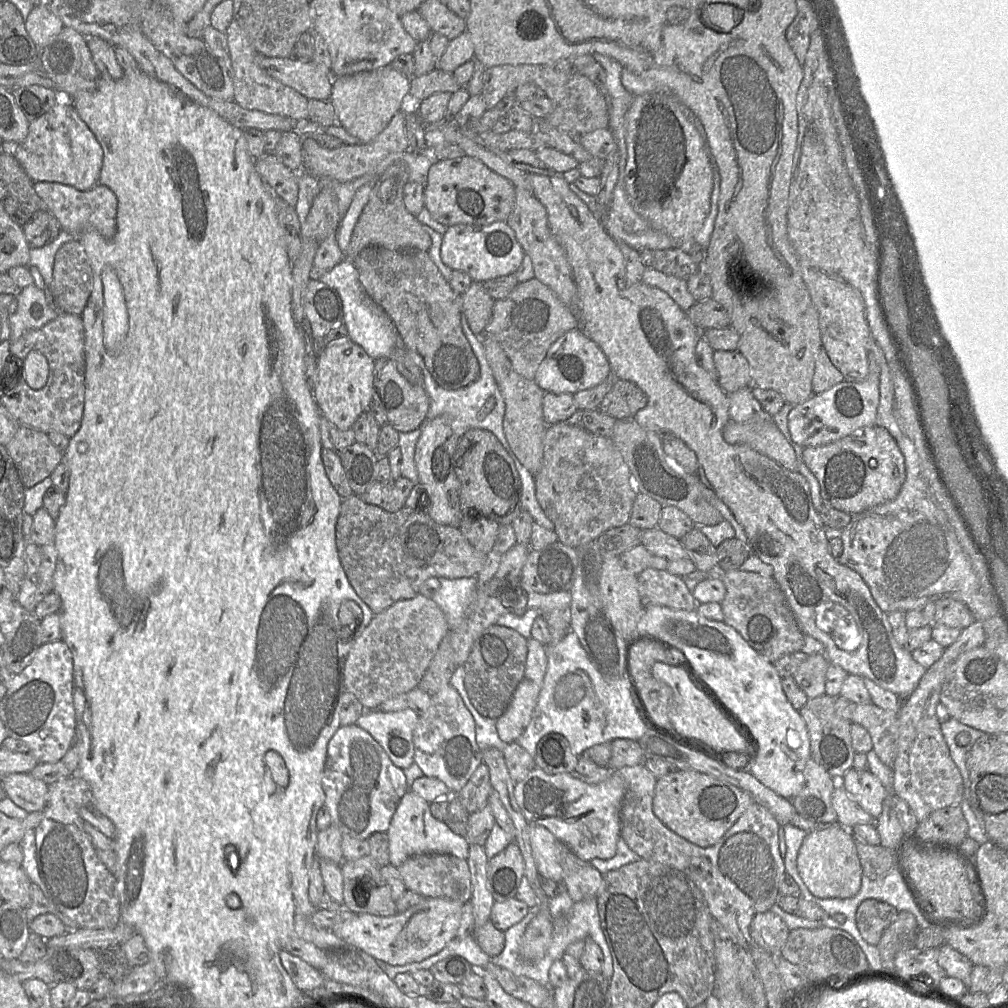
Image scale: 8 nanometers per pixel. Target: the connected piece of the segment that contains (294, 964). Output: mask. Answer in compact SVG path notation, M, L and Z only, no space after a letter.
M285 949L279 952L279 956L284 969L303 993L310 993L324 983L325 977L321 971L301 958Z

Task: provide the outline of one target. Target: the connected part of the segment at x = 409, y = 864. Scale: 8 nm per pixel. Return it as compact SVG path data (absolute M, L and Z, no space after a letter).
M427 853L414 855L397 867L406 890L424 898L446 898L465 904L470 901L472 886L466 859L449 854Z

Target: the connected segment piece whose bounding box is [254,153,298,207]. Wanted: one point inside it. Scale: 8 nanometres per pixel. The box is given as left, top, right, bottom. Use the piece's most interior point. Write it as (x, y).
(279, 178)

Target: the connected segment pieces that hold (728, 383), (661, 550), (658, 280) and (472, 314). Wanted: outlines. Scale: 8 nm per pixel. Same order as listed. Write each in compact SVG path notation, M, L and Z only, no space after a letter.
M737 350L714 351L713 361L716 379L727 394L752 386L748 361Z
M658 527L642 530L641 544L652 554L669 561L689 557L680 540Z
M646 267L642 282L666 292L684 312L696 303L696 300L688 291L686 279L677 278L651 267Z
M473 281L461 295L461 313L467 319L471 331L481 336L489 322L494 300L484 288L483 283Z

